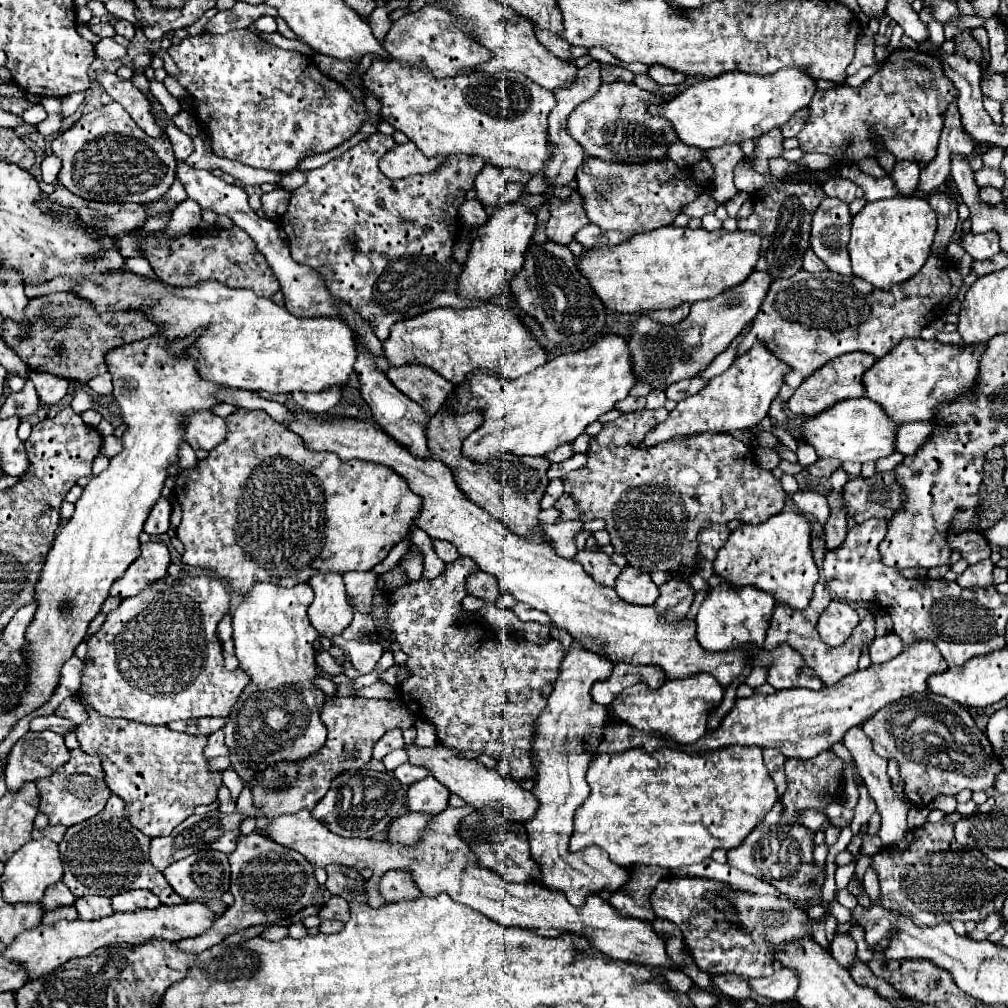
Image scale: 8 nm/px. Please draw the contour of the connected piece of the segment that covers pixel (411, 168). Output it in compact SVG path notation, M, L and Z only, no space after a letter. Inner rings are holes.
M409 141L405 145L393 147L393 151L389 151L381 159L379 167L389 179L403 179L403 177L409 177L415 173L433 173L443 163L445 163L443 157L429 159L423 155L423 151L417 149L417 145L413 141Z

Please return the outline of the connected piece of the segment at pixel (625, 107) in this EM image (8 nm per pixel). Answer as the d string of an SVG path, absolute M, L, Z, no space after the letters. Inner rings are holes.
M609 83L603 85L593 99L587 99L567 119L569 135L585 149L587 155L609 161L641 165L649 161L667 159L667 149L677 139L673 125L667 119L653 117L649 105L653 99L665 99L665 95L649 93L633 83Z

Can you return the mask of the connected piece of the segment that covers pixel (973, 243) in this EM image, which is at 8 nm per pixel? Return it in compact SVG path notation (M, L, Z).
M995 231L989 233L981 233L981 235L965 235L963 237L963 249L973 257L973 259L991 259L993 255L997 255L999 249L999 235Z

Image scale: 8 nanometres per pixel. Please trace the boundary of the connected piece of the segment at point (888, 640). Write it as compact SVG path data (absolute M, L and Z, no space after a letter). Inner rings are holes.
M895 633L877 637L869 647L869 655L871 655L873 663L885 663L885 661L893 659L895 655L899 655L901 651L903 651L903 641Z

